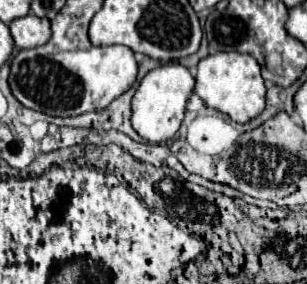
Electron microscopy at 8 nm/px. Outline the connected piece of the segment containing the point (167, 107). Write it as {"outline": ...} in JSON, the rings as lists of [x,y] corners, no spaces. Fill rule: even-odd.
{"outline":[[[167,63],[167,65],[159,65],[157,69],[149,71],[141,83],[139,89],[133,97],[131,109],[133,109],[133,129],[151,143],[163,143],[167,139],[171,139],[183,121],[185,115],[185,105],[189,101],[189,97],[193,95],[193,87],[195,87],[195,79],[189,73],[187,67],[179,65],[179,63]]]}

